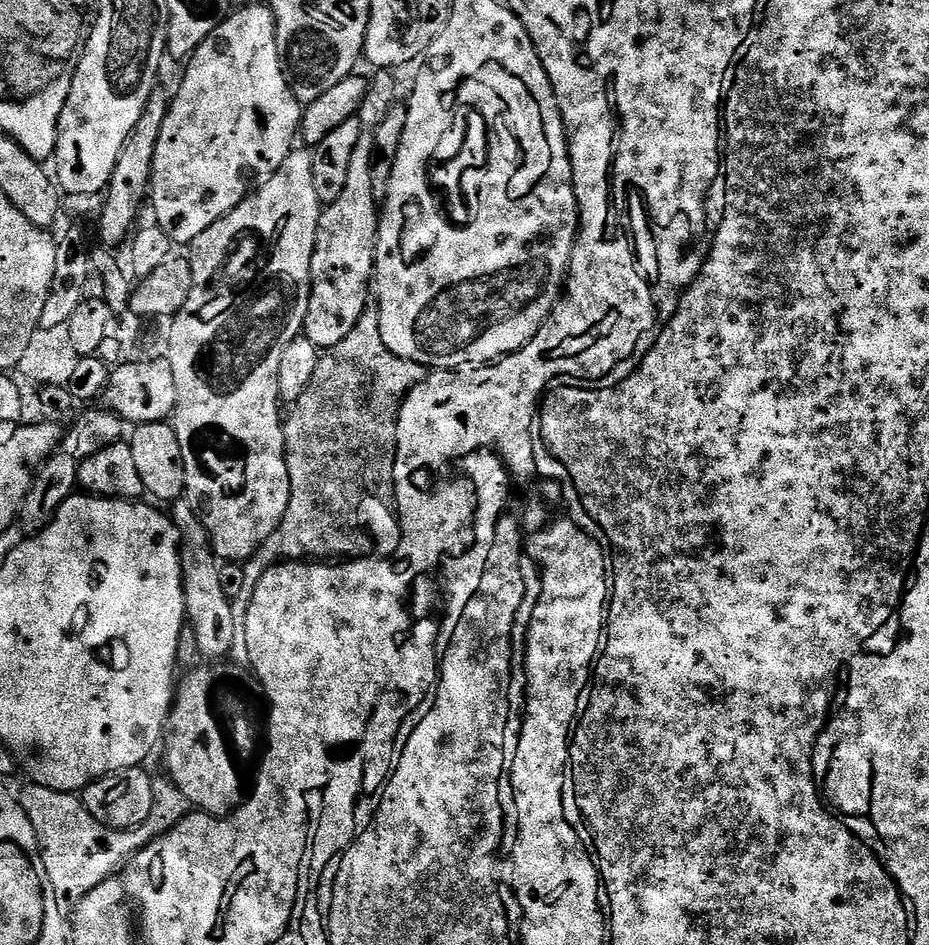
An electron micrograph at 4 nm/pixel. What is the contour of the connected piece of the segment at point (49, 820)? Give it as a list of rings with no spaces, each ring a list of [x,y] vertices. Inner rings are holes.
[[[157,779],[156,805],[150,818],[136,828],[121,830],[98,822],[84,805],[79,795],[50,790],[41,784],[29,783],[24,796],[19,797],[20,807],[28,813],[40,840],[42,862],[46,862],[46,874],[50,874],[50,886],[61,909],[76,910],[96,889],[113,879],[132,857],[148,844],[168,835],[182,817],[189,815],[188,799],[178,790],[171,779]]]

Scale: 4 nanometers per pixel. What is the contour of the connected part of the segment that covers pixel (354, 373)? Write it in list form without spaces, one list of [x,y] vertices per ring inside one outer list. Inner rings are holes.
[[[376,306],[365,308],[362,318],[358,318],[354,330],[350,330],[350,334],[346,334],[346,338],[342,338],[342,342],[338,342],[338,346],[327,349],[321,356],[324,357],[317,362],[316,369],[313,370],[312,381],[309,382],[308,389],[297,398],[292,413],[289,416],[287,413],[284,420],[284,452],[288,463],[290,482],[292,483],[292,497],[290,498],[290,506],[284,515],[284,520],[280,524],[280,529],[265,542],[264,547],[258,553],[260,568],[264,570],[273,567],[273,564],[279,560],[300,562],[305,558],[315,558],[320,562],[328,562],[333,558],[372,558],[377,554],[388,558],[400,547],[400,518],[397,509],[394,507],[396,498],[394,468],[396,466],[396,447],[398,446],[400,407],[404,405],[404,397],[408,395],[408,392],[414,390],[414,386],[418,386],[428,377],[430,374],[429,369],[418,362],[398,358],[398,354],[394,354],[390,350],[390,346],[386,346],[386,342],[382,342],[380,309]]]

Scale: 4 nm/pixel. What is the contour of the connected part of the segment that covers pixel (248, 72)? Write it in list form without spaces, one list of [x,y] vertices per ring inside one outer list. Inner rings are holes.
[[[248,4],[245,8],[240,8],[236,13],[225,15],[221,19],[220,25],[198,46],[198,50],[187,61],[184,77],[180,80],[180,89],[172,96],[172,105],[166,114],[166,122],[162,122],[162,134],[158,138],[158,150],[154,150],[154,166],[152,167],[152,183],[150,185],[150,208],[156,211],[155,223],[171,238],[173,245],[191,245],[200,234],[206,231],[218,218],[230,214],[243,202],[245,196],[249,195],[248,171],[264,172],[271,174],[281,168],[286,162],[286,158],[291,154],[294,145],[298,140],[300,131],[300,118],[302,115],[301,101],[297,100],[292,92],[292,85],[286,75],[286,69],[278,46],[276,37],[276,19],[271,7],[264,4]]]

